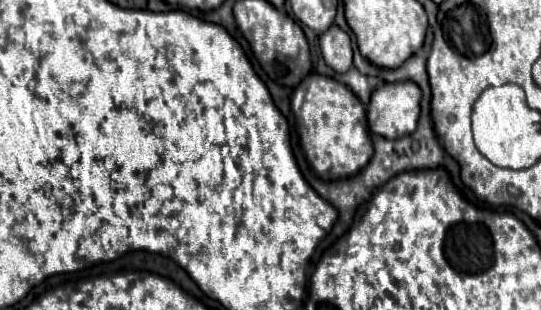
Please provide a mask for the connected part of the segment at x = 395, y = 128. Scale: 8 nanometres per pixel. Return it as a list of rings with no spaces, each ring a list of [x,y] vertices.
[[[415,81],[383,83],[367,107],[369,129],[381,137],[397,139],[413,133],[419,119],[421,89]]]

